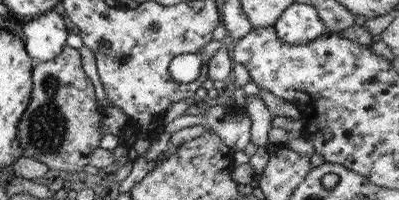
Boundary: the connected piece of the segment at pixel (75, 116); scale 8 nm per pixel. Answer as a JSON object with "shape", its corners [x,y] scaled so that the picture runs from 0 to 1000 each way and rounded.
{"shape":[[[165,220],[158,225],[153,260],[133,300],[98,310],[78,340],[78,400],[73,510],[43,615],[40,695],[55,775],[98,800],[120,845],[208,865],[203,840],[223,820],[228,760],[248,730],[256,680],[248,670],[248,600],[256,580],[246,560],[248,520],[233,470],[233,420],[206,350],[198,260]]]}

